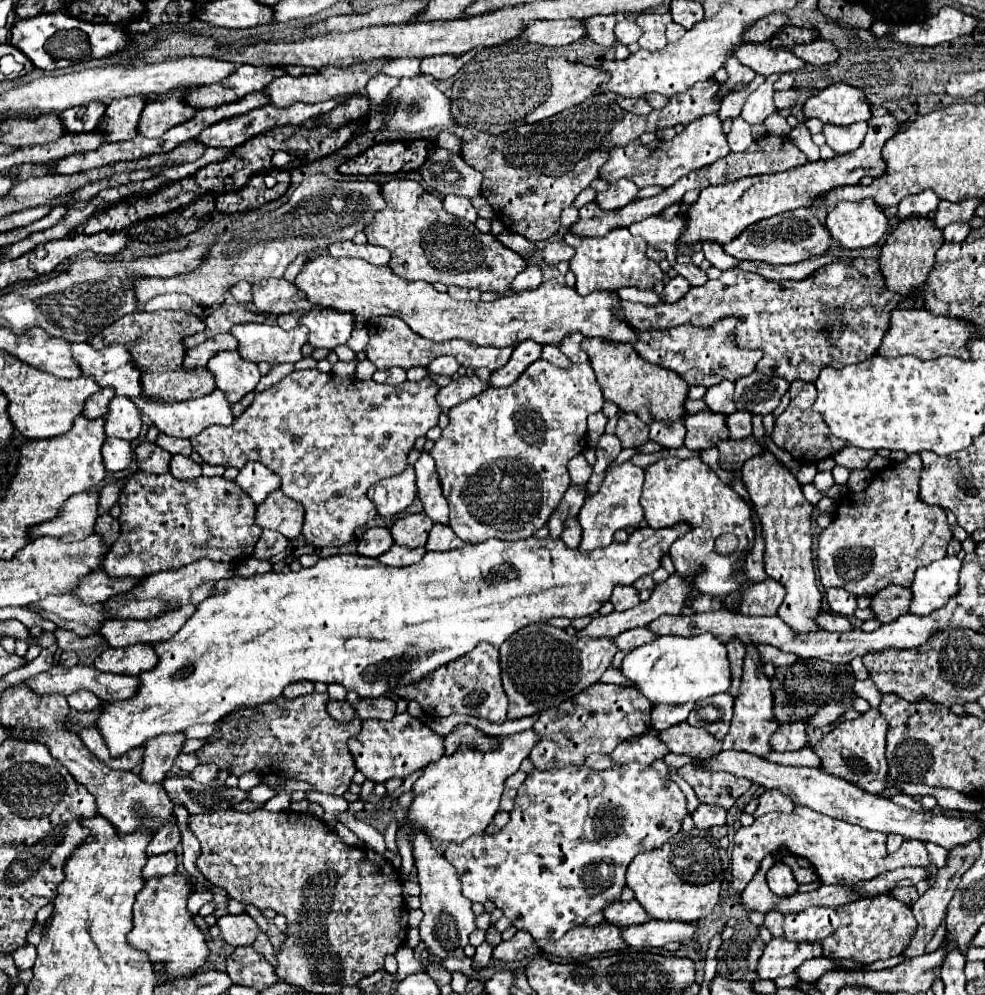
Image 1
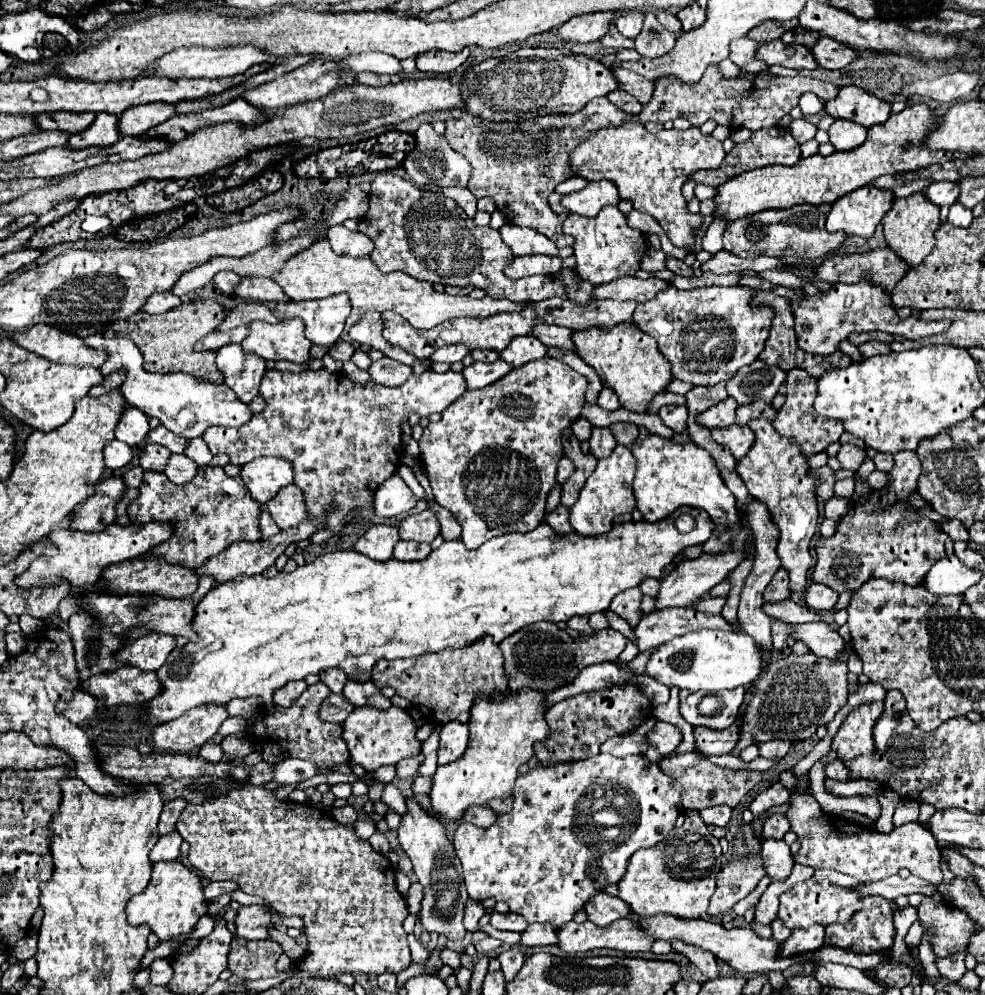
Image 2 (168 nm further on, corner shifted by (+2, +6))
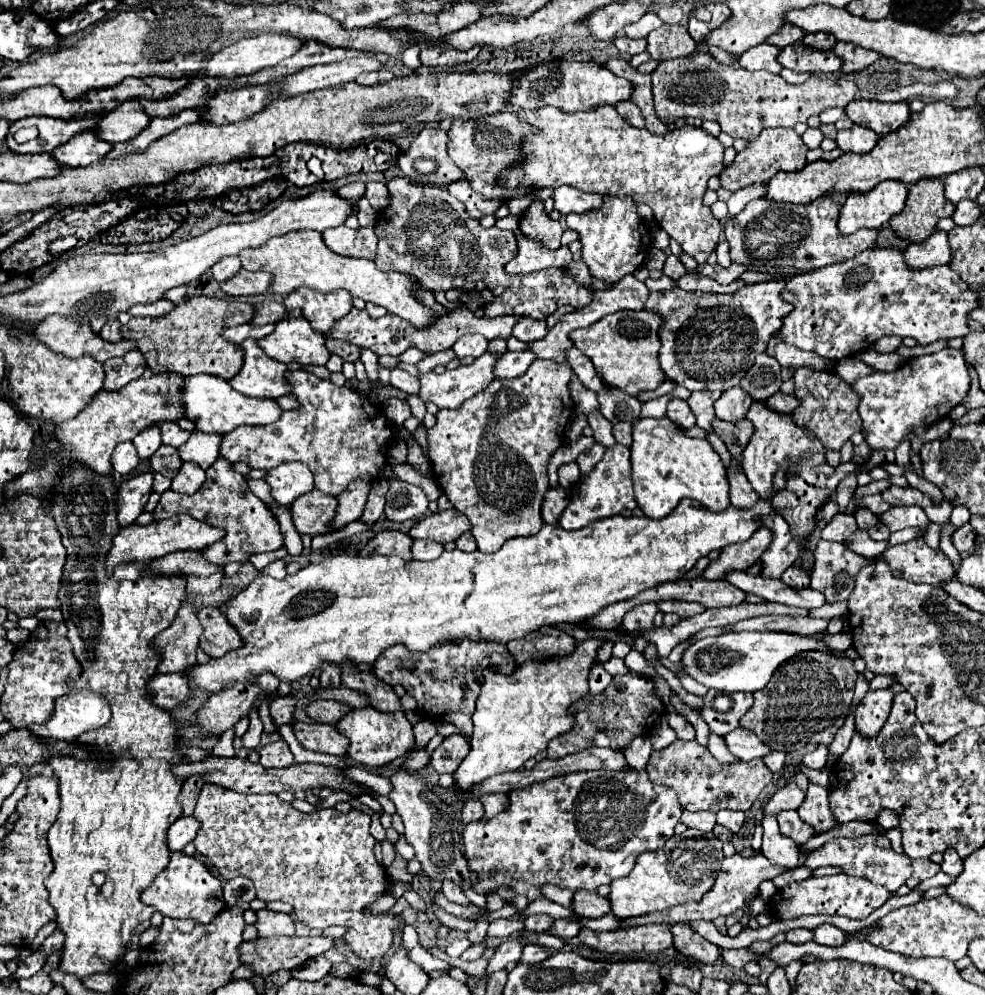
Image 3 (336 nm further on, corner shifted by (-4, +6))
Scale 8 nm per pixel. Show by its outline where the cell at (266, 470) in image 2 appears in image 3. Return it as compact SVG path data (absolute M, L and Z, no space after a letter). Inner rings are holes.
M293 461L293 463L281 463L279 467L273 467L267 471L265 481L271 487L271 497L287 507L291 505L299 495L313 489L313 475L305 463Z

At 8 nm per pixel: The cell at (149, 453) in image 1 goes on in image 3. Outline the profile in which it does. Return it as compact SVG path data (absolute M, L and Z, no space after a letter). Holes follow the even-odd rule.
M161 445L155 455L151 457L151 469L155 473L161 473L165 477L175 477L177 471L181 467L181 459L179 459L179 453L175 447L171 445Z

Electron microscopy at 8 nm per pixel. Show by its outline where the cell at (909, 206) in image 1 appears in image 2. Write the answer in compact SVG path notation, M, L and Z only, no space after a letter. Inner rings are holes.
M935 181L925 189L925 195L935 205L951 207L959 197L959 183L955 183L955 181Z

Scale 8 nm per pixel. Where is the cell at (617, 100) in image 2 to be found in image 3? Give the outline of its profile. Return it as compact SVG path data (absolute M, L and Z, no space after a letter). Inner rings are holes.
M621 101L621 103L615 105L615 107L617 107L619 115L621 115L629 125L633 125L633 127L645 127L645 119L643 119L639 107L637 107L633 101Z

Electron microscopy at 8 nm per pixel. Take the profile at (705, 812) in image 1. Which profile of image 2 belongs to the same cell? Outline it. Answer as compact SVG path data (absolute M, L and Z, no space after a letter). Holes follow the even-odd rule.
M709 807L705 811L701 811L701 819L707 823L707 825L719 825L719 827L727 827L727 823L731 821L731 813L733 809L731 807Z

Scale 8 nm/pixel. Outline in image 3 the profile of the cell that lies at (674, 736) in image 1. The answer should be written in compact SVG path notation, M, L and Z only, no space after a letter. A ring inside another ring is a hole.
M743 727L723 735L723 739L725 739L727 749L741 761L751 761L751 759L763 757L763 755L767 755L771 751L765 743L761 743L757 739L757 735L753 731L747 731Z

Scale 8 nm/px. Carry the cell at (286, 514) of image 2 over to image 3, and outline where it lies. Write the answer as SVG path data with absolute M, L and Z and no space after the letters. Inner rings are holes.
M313 489L307 495L301 495L291 503L291 517L301 535L321 535L327 533L327 523L333 519L337 499L323 495L321 491Z

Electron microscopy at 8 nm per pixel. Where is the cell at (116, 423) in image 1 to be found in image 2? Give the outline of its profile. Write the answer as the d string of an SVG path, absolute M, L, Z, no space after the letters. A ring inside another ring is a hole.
M127 407L125 415L121 417L121 423L117 425L115 437L127 443L129 447L137 447L147 439L147 433L149 433L149 417L135 407Z

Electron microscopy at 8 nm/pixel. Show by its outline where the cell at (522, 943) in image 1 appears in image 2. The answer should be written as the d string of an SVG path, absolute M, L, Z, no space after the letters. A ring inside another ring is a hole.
M533 923L529 929L521 935L521 943L525 947L545 947L557 943L557 927L551 923Z

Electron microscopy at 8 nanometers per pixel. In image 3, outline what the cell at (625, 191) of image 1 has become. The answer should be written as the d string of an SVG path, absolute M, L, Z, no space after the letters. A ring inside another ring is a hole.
M567 185L557 187L553 199L555 199L555 209L559 209L565 215L597 211L599 205L603 203L603 197L599 193L585 193Z

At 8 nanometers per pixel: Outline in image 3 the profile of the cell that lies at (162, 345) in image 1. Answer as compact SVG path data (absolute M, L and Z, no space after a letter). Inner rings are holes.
M193 297L177 305L169 315L157 319L133 317L121 327L121 335L137 343L137 349L143 353L147 367L153 373L209 373L229 381L237 375L237 371L243 365L243 351L239 349L239 345L225 341L221 337L221 331L223 327L243 325L251 321L251 317L253 307L249 303L217 297Z

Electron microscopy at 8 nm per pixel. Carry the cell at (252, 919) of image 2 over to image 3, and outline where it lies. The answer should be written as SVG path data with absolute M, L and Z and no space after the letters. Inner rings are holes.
M269 909L257 911L255 929L259 937L275 937L275 935L295 935L293 917L287 913L277 913Z

